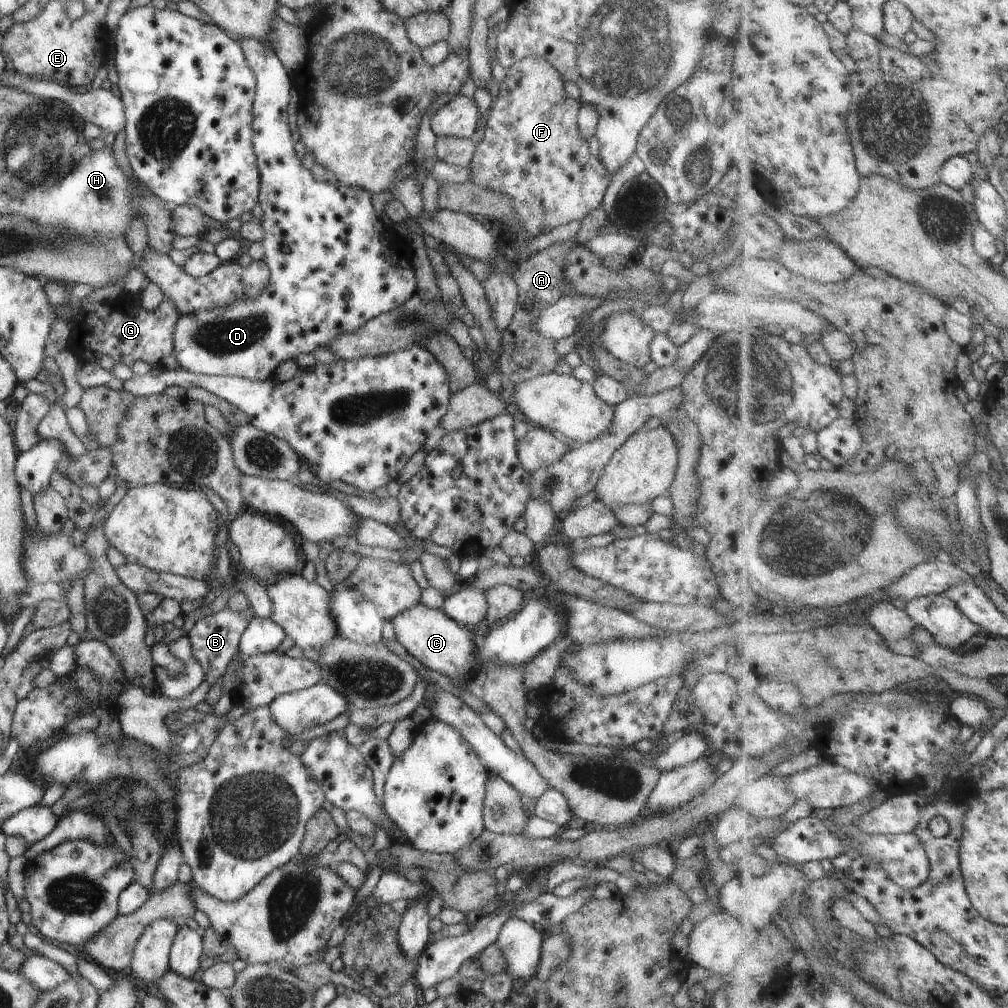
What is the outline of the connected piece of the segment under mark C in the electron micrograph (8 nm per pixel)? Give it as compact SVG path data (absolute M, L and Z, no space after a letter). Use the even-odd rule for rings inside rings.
M420 602L398 612L390 619L396 641L423 666L447 676L455 686L472 691L480 684L476 674L474 634L465 625L449 618L442 610L430 609Z

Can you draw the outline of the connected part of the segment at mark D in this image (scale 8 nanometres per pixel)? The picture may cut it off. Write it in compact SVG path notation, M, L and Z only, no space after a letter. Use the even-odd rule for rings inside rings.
M245 37L244 39L237 40L237 42L240 44L247 66L251 69L251 72L256 78L256 89L251 107L251 142L259 175L258 204L263 212L262 220L259 223L263 231L263 238L260 240L264 252L262 261L267 265L269 278L267 279L266 286L262 288L262 291L256 297L249 297L246 301L237 301L233 304L228 304L226 307L197 309L196 311L179 315L173 327L171 352L173 356L175 356L178 365L182 369L191 371L192 373L243 377L249 380L265 380L269 378L269 375L273 374L273 370L279 362L283 362L283 360L287 360L288 358L293 358L293 356L296 358L297 354L307 354L307 352L311 352L313 348L321 347L319 344L323 344L323 342L335 338L337 334L353 332L357 326L365 324L369 318L373 318L373 316L377 316L377 314L381 314L381 312L387 312L387 310L391 310L391 308L403 304L405 300L415 294L417 289L415 288L415 274L411 262L412 247L410 243L399 238L399 236L397 236L389 226L386 226L379 217L375 217L373 208L371 207L371 193L359 187L346 187L339 182L337 185L340 186L333 186L333 184L327 184L327 182L313 180L311 175L313 176L313 172L317 173L317 170L307 170L303 168L301 161L295 157L293 153L294 143L291 141L289 128L287 128L286 112L289 90L291 90L292 84L285 67L277 58L272 47L264 45L261 41L251 37Z

